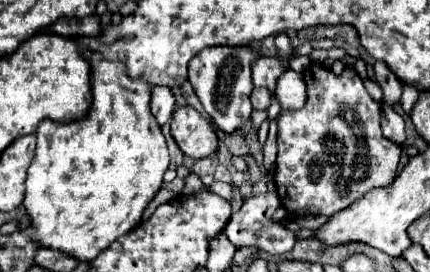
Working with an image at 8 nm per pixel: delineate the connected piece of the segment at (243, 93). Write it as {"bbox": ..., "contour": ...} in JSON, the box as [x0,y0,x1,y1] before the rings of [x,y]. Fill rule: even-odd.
{"bbox":[188,46,262,132],"contour":[[[214,46],[198,52],[188,66],[188,80],[198,94],[204,110],[210,114],[214,124],[224,132],[240,130],[252,114],[250,92],[252,92],[252,64],[262,58],[260,50],[252,46]]]}

